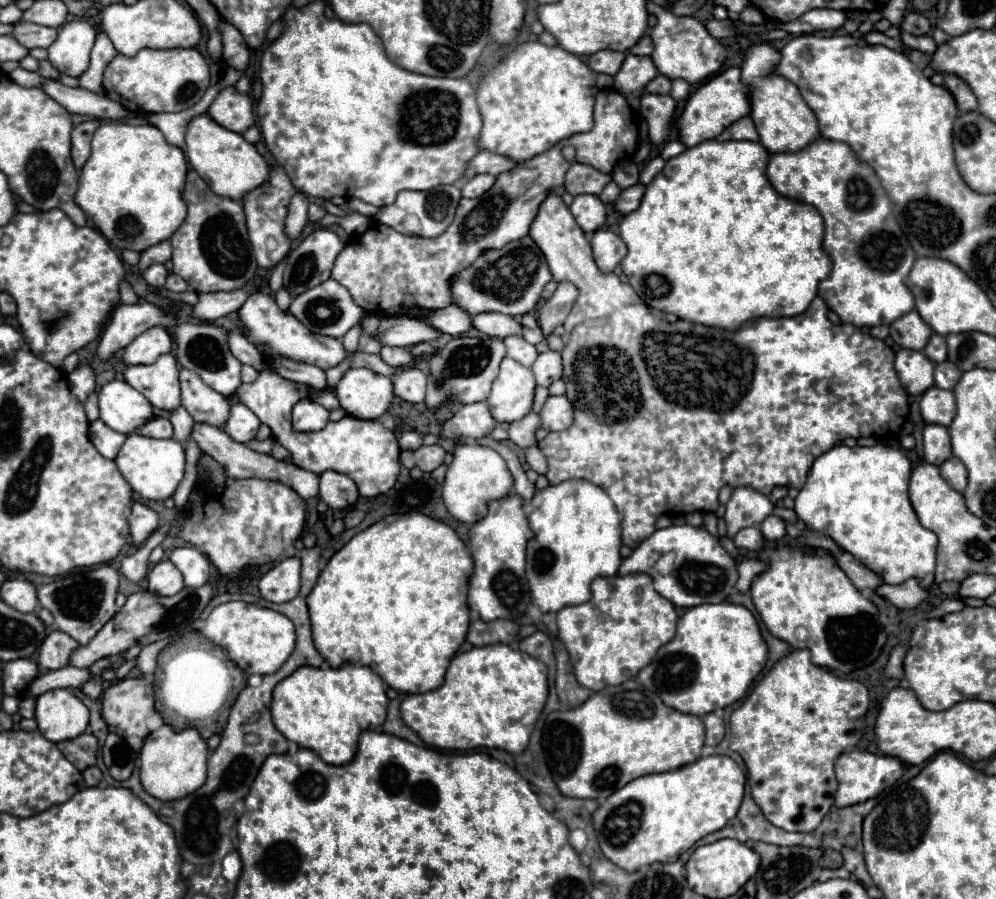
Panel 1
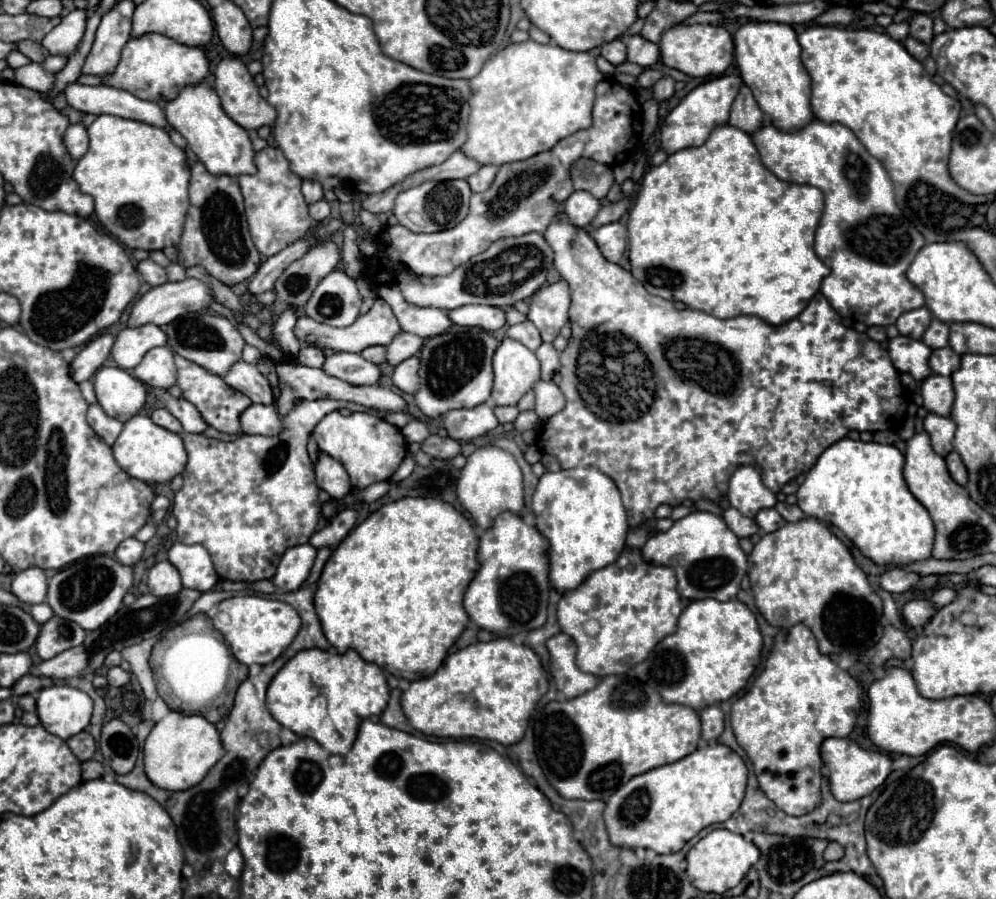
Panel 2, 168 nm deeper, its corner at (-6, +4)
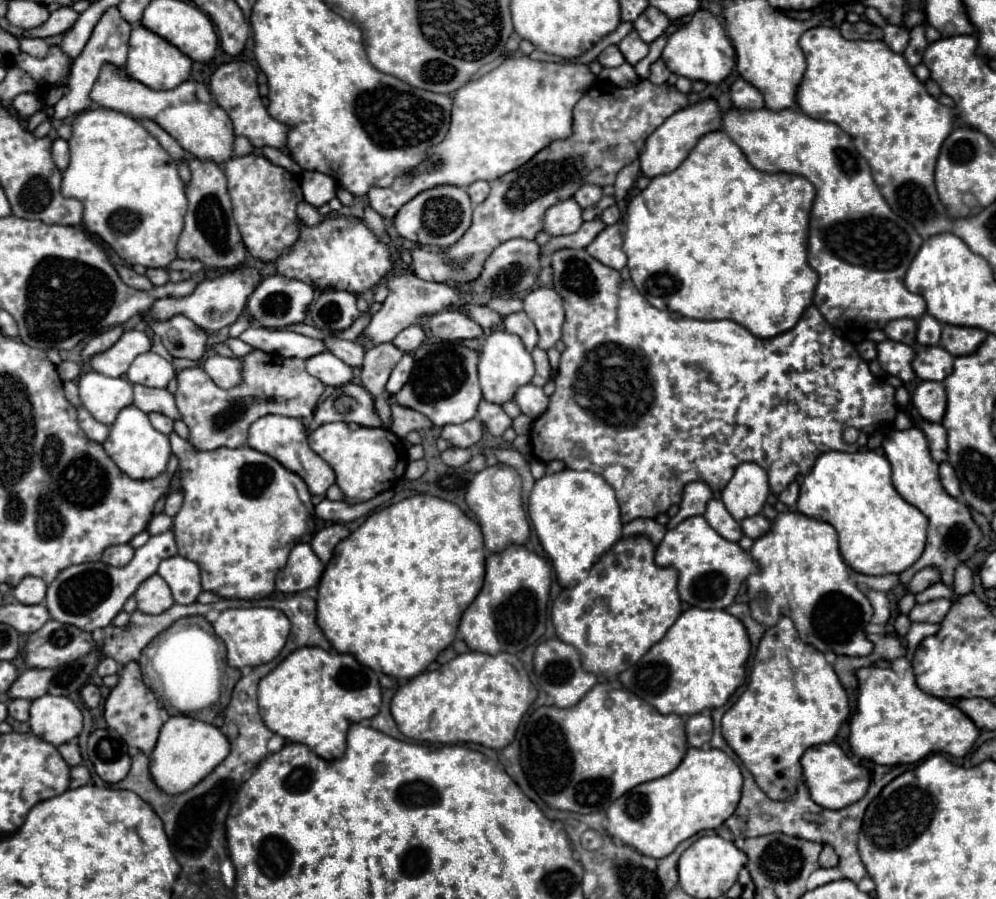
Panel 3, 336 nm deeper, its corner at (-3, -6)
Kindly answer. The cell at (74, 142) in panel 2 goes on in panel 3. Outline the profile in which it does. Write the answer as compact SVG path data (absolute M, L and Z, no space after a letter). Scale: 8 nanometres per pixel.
M56 138L52 142L52 160L54 164L60 168L60 170L66 170L68 162L70 162L70 148L68 148L68 142L62 140L62 138Z

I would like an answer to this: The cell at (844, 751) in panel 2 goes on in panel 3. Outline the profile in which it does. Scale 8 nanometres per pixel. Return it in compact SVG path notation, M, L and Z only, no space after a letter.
M818 744L808 748L800 758L800 766L810 798L814 798L814 802L818 802L822 808L830 808L830 810L846 808L858 802L866 794L870 784L870 772L854 764L838 744Z

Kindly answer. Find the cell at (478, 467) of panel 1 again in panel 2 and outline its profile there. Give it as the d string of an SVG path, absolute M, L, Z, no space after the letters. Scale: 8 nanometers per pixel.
M481 446L471 456L461 470L457 480L457 500L471 514L471 518L481 528L489 528L497 514L509 510L521 514L523 508L523 476L513 460L513 456L497 446Z

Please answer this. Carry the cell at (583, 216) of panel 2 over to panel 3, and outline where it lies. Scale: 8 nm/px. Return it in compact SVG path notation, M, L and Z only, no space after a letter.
M574 198L558 202L546 210L542 226L544 232L548 232L550 236L572 234L582 226L582 208L574 202Z

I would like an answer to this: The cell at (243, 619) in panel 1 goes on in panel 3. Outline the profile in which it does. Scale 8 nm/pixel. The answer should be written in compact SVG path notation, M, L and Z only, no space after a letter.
M230 608L224 610L214 622L214 630L226 644L228 664L234 668L244 668L260 666L274 660L286 644L290 622L284 612L278 612L274 608Z

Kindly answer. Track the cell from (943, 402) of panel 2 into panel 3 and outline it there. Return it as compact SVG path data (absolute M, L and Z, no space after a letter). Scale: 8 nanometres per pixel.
M920 382L912 394L912 404L916 406L918 414L928 422L942 422L942 414L946 412L946 390L942 382Z

